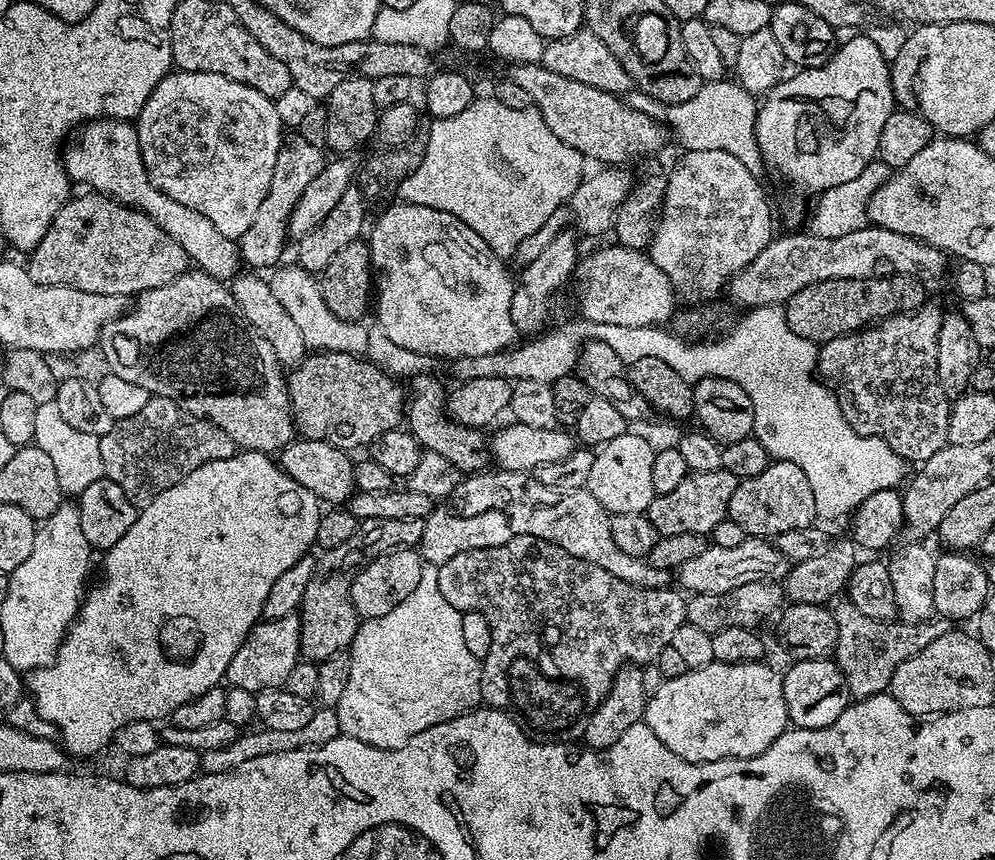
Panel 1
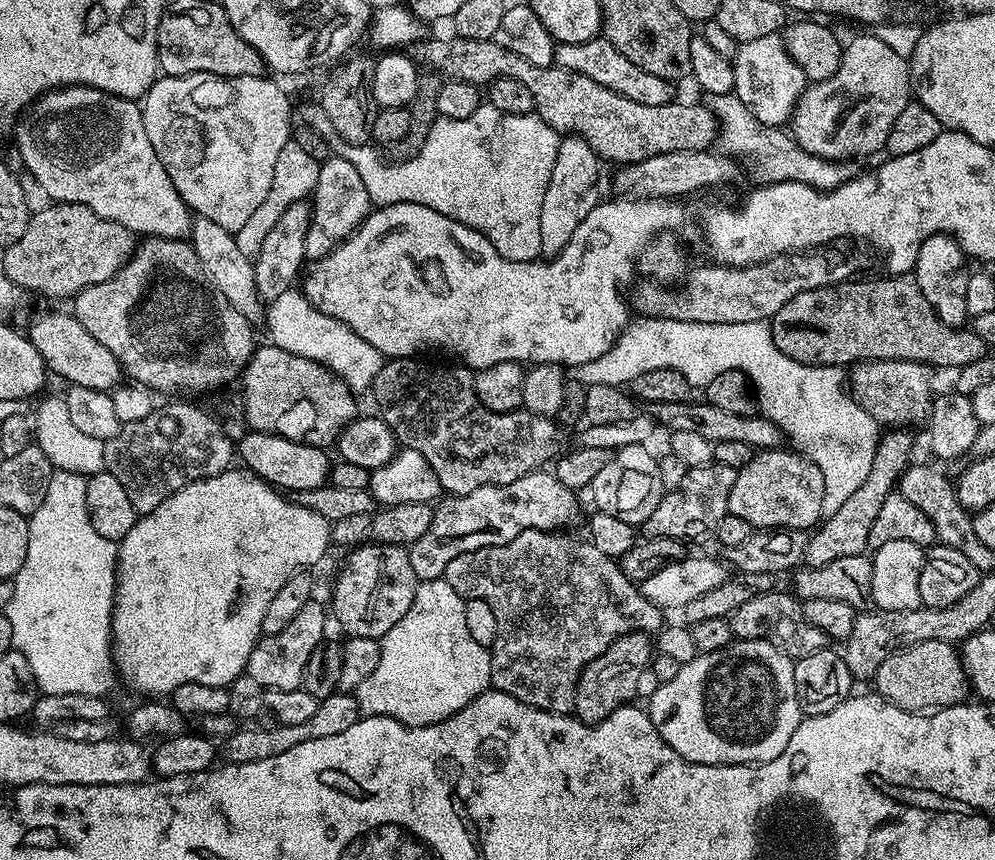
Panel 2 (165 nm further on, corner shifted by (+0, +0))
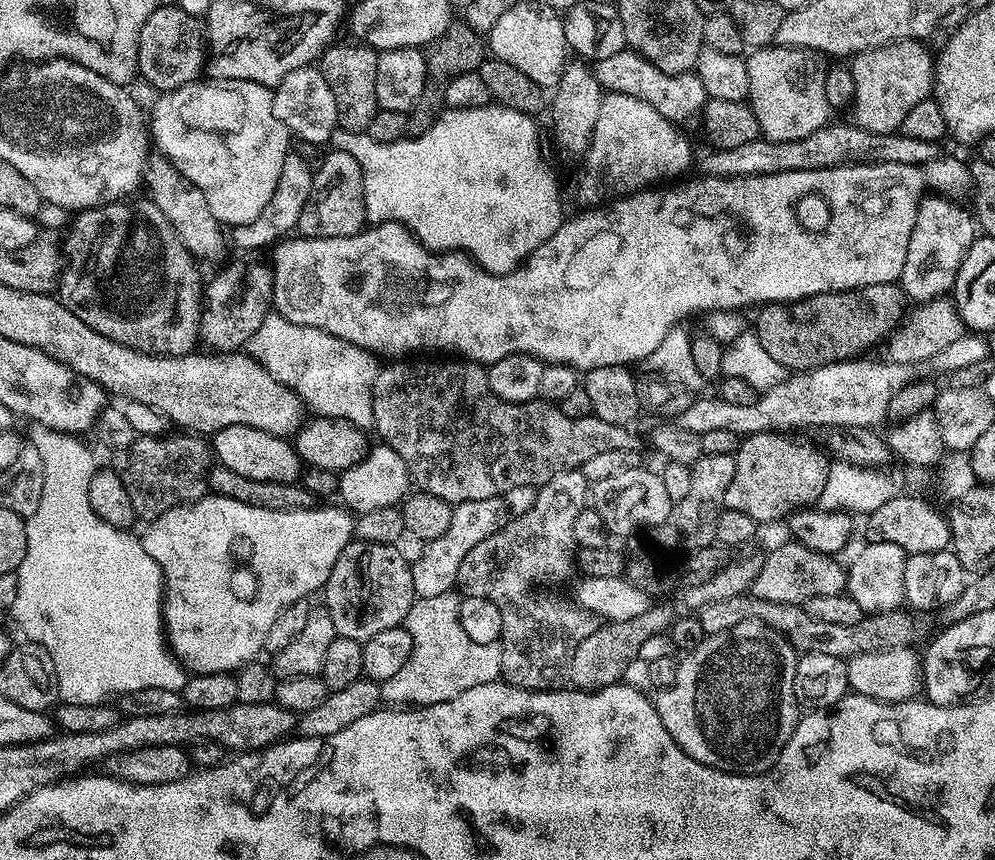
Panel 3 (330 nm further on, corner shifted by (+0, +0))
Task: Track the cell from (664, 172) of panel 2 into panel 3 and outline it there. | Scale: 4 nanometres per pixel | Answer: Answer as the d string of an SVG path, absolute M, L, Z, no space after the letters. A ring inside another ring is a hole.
M829 122L824 127L806 134L806 138L794 142L773 142L758 139L742 146L709 151L709 156L700 164L700 172L706 176L765 176L798 170L818 170L819 168L842 168L846 164L901 164L914 166L937 159L942 150L940 144L921 142L918 138L906 138L899 131L871 132L860 128L854 122L835 124Z

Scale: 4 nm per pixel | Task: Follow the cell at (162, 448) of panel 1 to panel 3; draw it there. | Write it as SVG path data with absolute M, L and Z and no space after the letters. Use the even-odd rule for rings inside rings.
M176 434L172 436L142 436L123 453L124 461L118 464L122 486L130 494L137 517L141 521L157 520L166 510L180 504L193 504L209 491L208 474L214 464L209 445L199 435Z

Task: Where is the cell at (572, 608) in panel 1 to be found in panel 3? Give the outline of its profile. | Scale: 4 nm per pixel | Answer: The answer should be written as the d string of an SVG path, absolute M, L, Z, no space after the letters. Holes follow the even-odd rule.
M579 470L559 472L550 478L550 482L539 485L532 508L526 510L518 518L514 518L502 530L490 534L490 538L482 538L456 571L455 583L460 584L459 591L464 596L486 598L498 606L498 614L502 614L502 634L498 641L502 654L500 675L506 684L516 688L529 688L531 692L551 692L565 675L568 663L572 660L574 650L598 626L598 617L590 610L581 608L575 599L567 600L564 596L552 592L560 588L572 576L572 568L577 567L576 554L578 545L574 538L574 521L580 511L586 507L590 496L588 479Z

